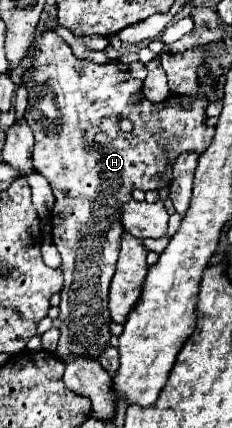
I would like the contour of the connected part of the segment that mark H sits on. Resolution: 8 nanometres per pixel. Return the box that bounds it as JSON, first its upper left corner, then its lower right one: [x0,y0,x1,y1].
[22,20,214,358]

